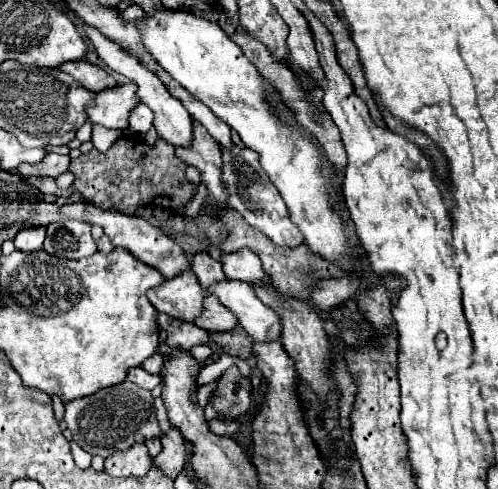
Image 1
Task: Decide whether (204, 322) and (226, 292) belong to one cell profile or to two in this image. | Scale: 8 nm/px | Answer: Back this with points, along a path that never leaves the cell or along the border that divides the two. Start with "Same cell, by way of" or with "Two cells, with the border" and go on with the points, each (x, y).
Two cells, with the border (210, 293), (215, 295), (220, 300), (220, 303), (223, 303), (236, 315), (239, 324)

